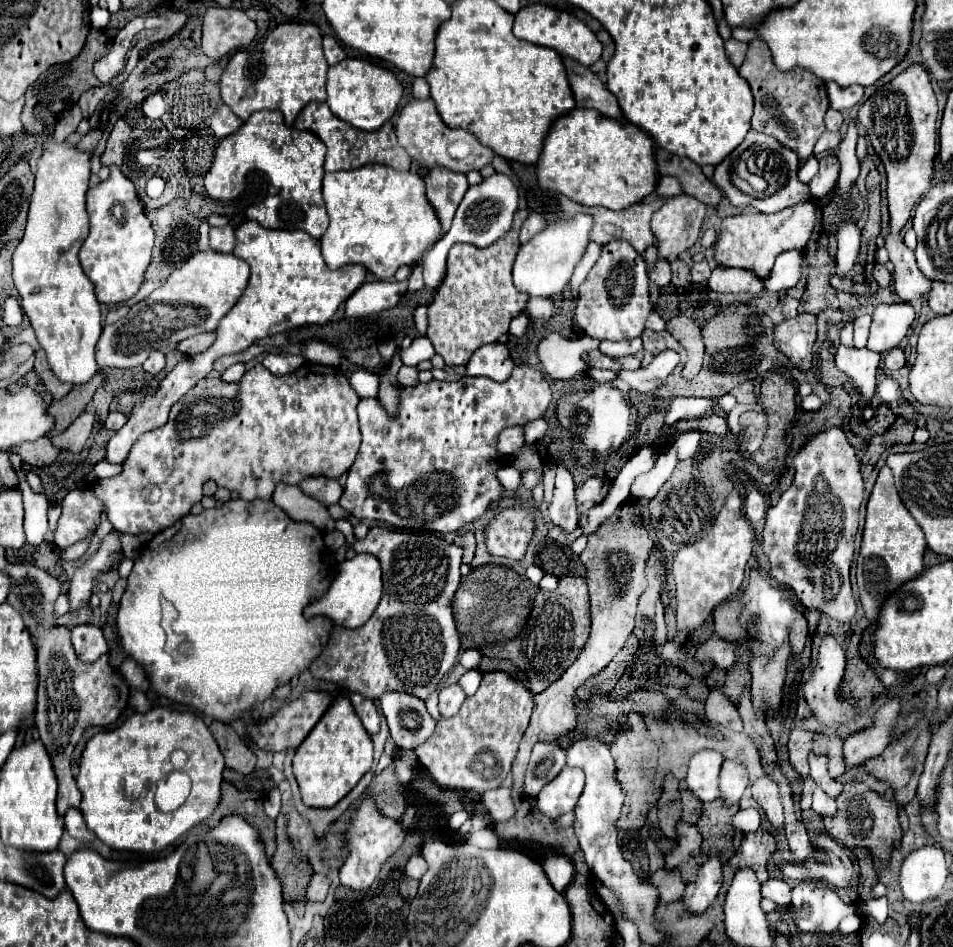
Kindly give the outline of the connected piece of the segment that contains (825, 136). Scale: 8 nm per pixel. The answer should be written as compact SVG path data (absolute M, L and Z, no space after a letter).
M825 130L825 132L821 134L821 138L817 140L817 144L815 144L815 154L823 154L823 152L835 148L835 146L839 144L839 140L841 140L839 132L827 132L827 130Z

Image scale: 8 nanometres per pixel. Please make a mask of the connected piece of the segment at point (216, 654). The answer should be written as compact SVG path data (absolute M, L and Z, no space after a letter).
M231 500L223 504L221 508L203 510L199 516L187 514L185 518L177 520L171 528L165 528L159 534L155 534L155 538L143 550L143 556L135 560L135 566L129 576L129 584L121 598L119 614L117 614L117 630L121 634L123 648L131 654L133 660L145 668L145 672L149 674L151 686L158 695L193 706L217 721L229 722L229 720L239 718L247 708L267 700L277 686L289 682L293 676L309 668L313 656L317 656L317 652L321 652L321 646L325 646L325 640L329 640L329 632L333 628L331 620L323 616L307 620L303 616L303 608L309 602L317 600L329 588L333 580L333 574L327 570L327 566L321 560L321 546L325 546L323 536L313 524L293 522L277 504L273 504L273 500L253 500L253 502Z

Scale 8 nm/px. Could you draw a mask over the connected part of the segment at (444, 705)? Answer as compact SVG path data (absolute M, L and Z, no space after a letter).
M451 684L451 686L443 688L439 692L439 714L447 716L447 718L453 716L461 708L465 698L467 696L465 696L465 692L463 692L463 688L459 684Z

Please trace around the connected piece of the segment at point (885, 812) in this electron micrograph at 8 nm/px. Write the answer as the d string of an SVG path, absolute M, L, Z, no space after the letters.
M847 782L847 784L843 784L843 794L837 798L837 808L839 808L837 816L833 820L825 822L827 834L833 840L845 844L853 852L857 852L859 848L867 850L873 856L877 872L881 868L885 868L887 862L891 860L893 844L897 840L901 840L901 836L903 836L903 830L901 830L899 820L897 820L897 812L899 812L897 804L881 798L879 794L869 790L867 784Z

